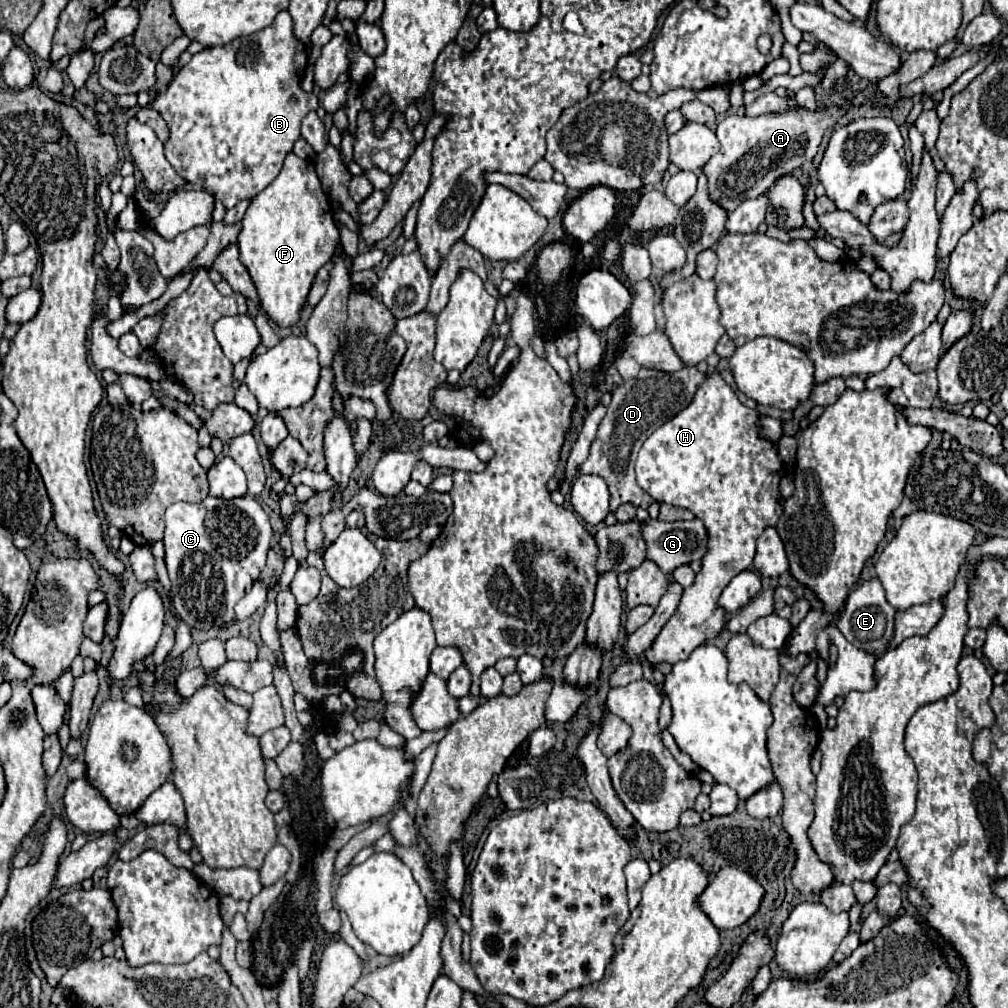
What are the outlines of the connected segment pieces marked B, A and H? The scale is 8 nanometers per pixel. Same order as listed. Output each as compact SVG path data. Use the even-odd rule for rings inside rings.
M280 11L274 23L258 33L192 55L192 61L174 75L166 93L152 101L152 107L170 127L164 153L176 173L184 181L214 193L226 209L232 209L244 199L252 199L270 185L280 173L286 155L300 139L300 123L308 113L310 95L300 87L300 73L306 69L306 61L308 49L294 37L294 23L288 11ZM220 143L228 145L226 159L216 157L216 145Z
M788 109L784 115L762 115L762 117L738 117L738 115L728 115L724 121L718 123L716 135L722 143L722 149L702 167L702 171L708 177L708 195L712 201L716 201L720 207L724 207L728 213L734 211L742 201L746 199L754 199L758 195L762 195L768 187L774 185L774 181L780 175L786 173L794 173L796 169L800 169L808 159L812 159L818 151L818 145L822 141L822 135L828 127L832 127L840 117L844 115L844 109L820 109L820 111L806 111L806 109L798 109L792 111Z
M708 371L706 383L698 389L694 401L680 411L674 419L656 429L642 445L636 459L636 481L656 501L664 501L676 507L690 509L698 519L704 521L710 535L710 549L702 559L702 571L696 575L696 583L684 589L682 601L662 627L654 643L644 651L644 659L650 667L658 663L678 663L686 659L706 639L716 637L724 629L724 611L718 607L718 595L740 571L752 565L756 553L756 539L766 527L774 527L782 515L778 483L784 473L784 463L776 453L774 443L758 435L758 413L740 403L736 393L724 383L716 371Z

